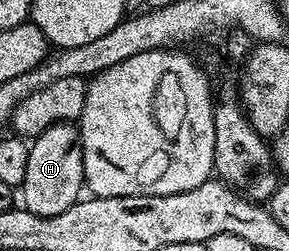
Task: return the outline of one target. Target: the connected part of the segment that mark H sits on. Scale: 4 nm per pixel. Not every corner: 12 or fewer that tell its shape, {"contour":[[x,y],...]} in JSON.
{"contour":[[77,124],[29,142],[21,208],[68,211],[86,183]]}

